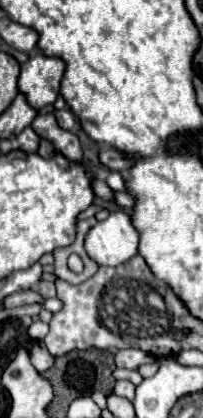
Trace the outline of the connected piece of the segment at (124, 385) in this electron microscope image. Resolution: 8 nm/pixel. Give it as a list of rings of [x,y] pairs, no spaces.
[[[119,380],[119,382],[115,384],[113,392],[115,392],[117,396],[129,398],[129,400],[133,400],[133,398],[135,398],[135,386],[133,386],[129,380]]]

